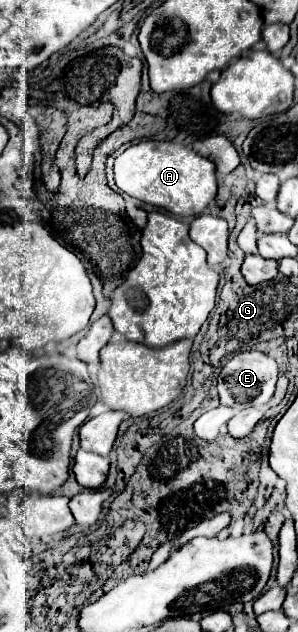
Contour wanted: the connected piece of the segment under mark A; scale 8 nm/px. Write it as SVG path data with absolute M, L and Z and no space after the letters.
M145 140L129 146L115 160L115 182L129 196L159 206L175 216L197 216L217 196L215 168L209 158L175 142Z

